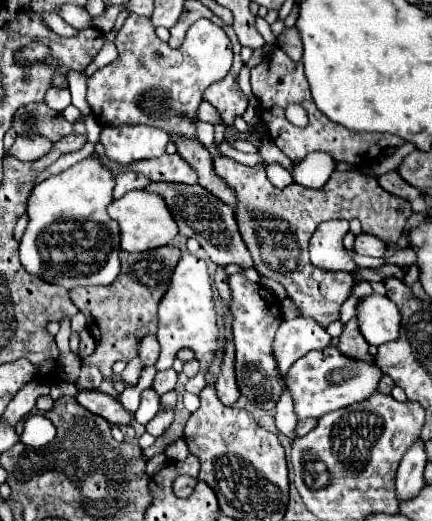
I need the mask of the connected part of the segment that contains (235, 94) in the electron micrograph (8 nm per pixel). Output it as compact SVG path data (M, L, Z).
M233 26L226 27L226 33L234 45L234 65L230 69L230 73L222 79L222 81L216 81L214 85L210 85L206 91L204 91L204 101L208 101L210 105L214 105L218 109L218 113L222 115L224 123L226 125L232 125L234 117L236 115L242 115L248 107L248 99L246 95L240 91L238 85L238 75L244 65L244 61L240 59L240 47L236 33Z

